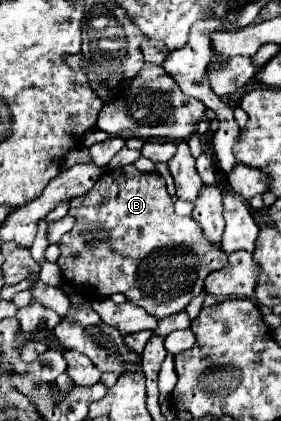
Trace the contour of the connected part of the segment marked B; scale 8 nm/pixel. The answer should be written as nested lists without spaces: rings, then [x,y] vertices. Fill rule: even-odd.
[[[135,166],[109,170],[93,186],[93,190],[71,200],[69,216],[75,216],[75,228],[71,228],[71,232],[63,234],[59,240],[61,254],[57,258],[57,266],[75,292],[89,300],[99,296],[107,298],[121,292],[131,304],[141,306],[147,314],[161,320],[181,312],[191,298],[203,292],[205,276],[227,264],[225,252],[205,240],[199,224],[193,218],[181,218],[175,214],[165,178],[157,172],[139,172]]]

